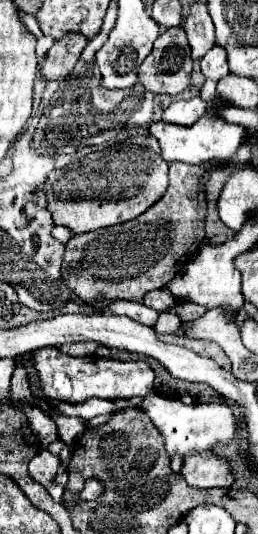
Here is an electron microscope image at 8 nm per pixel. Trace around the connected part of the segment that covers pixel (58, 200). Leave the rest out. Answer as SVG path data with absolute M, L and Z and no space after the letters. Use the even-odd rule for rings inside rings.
M148 135L148 137L130 137L122 143L116 143L110 149L90 153L78 163L70 163L62 169L50 171L48 185L44 191L46 191L48 211L52 213L54 225L64 225L72 233L86 233L86 231L112 227L136 219L166 193L166 187L168 187L168 163L160 157L158 141L152 135Z

